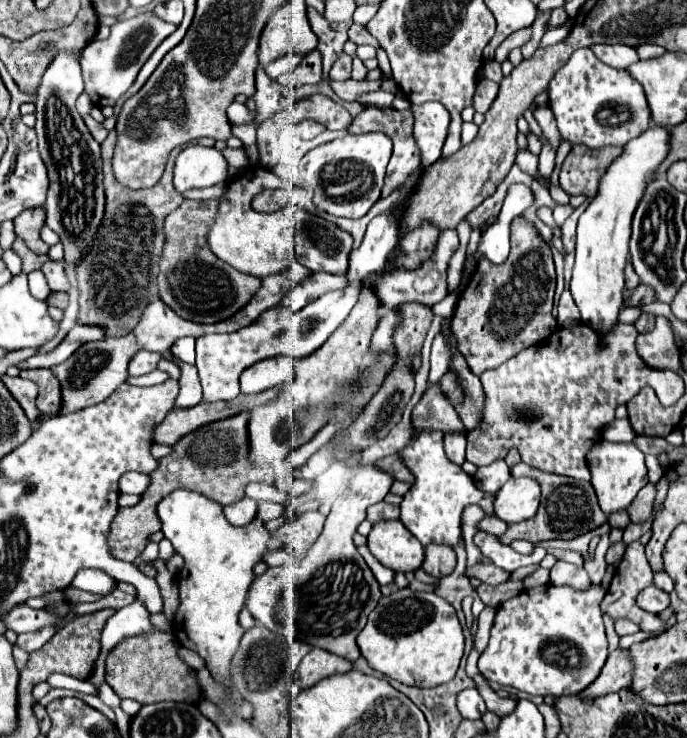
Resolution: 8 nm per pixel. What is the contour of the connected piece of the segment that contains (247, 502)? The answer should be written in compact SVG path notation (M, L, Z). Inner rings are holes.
M244 497L244 499L224 507L224 517L236 527L244 527L256 517L256 501L250 497Z

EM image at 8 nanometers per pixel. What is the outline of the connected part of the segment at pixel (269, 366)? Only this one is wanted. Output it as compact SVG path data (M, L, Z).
M280 355L280 359L264 359L264 363L254 363L252 367L244 369L244 375L240 375L240 389L246 395L260 393L280 383L286 383L292 377L294 377L292 359Z

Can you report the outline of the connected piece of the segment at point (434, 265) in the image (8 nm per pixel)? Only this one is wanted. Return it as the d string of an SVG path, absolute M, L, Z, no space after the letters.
M444 231L440 235L440 243L436 245L436 255L432 255L432 259L428 259L428 263L424 263L424 267L418 267L416 271L388 271L388 273L374 273L370 275L364 285L372 285L380 303L382 303L382 311L392 309L396 305L408 303L408 301L416 301L416 303L424 303L424 305L434 305L438 301L442 301L448 295L448 283L446 283L446 269L448 269L448 261L450 257L456 253L458 249L458 233L456 231Z

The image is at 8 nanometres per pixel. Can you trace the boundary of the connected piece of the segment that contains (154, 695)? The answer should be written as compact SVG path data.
M152 631L152 635L136 635L124 639L106 659L106 683L122 697L134 699L142 705L158 701L184 701L198 703L200 687L196 681L196 671L190 669L178 657L178 643L172 641L172 633Z

